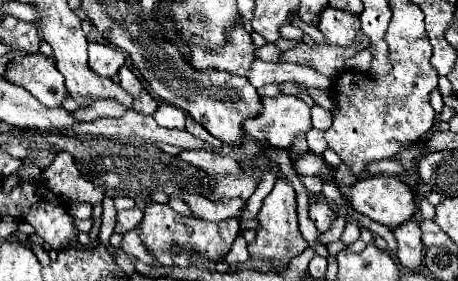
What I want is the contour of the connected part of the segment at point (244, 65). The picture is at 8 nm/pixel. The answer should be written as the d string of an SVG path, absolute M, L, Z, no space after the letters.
M227 28L225 44L219 48L205 48L205 46L189 46L191 48L191 64L195 68L221 68L229 70L237 76L245 76L253 56L253 42L249 34L241 28Z

